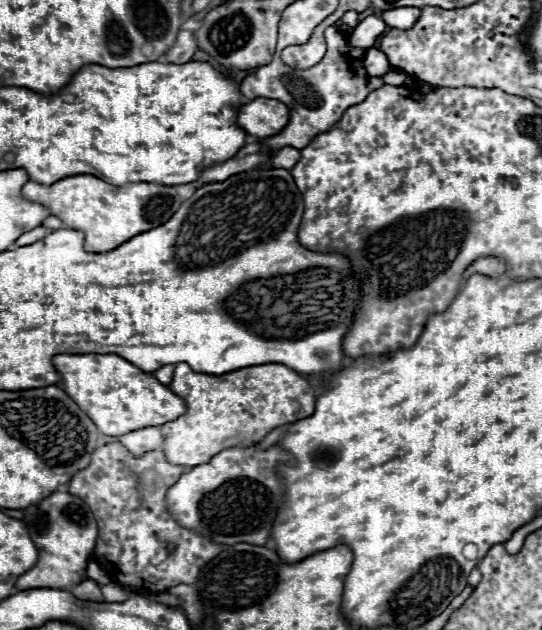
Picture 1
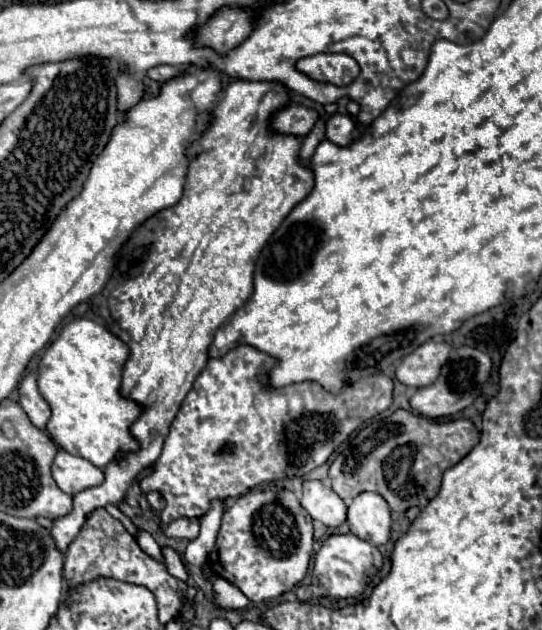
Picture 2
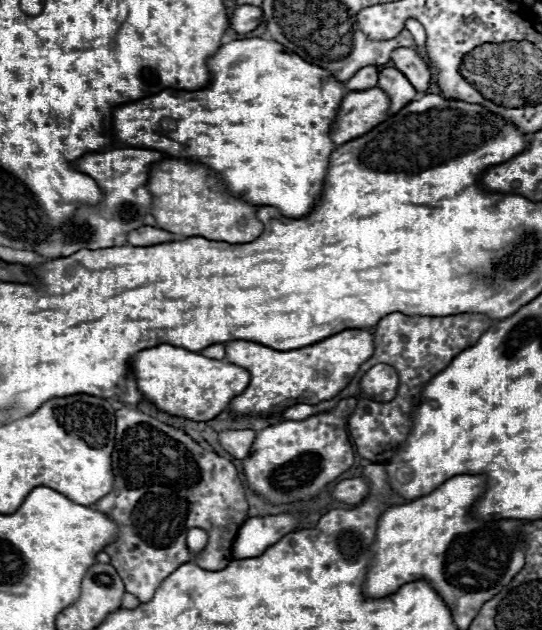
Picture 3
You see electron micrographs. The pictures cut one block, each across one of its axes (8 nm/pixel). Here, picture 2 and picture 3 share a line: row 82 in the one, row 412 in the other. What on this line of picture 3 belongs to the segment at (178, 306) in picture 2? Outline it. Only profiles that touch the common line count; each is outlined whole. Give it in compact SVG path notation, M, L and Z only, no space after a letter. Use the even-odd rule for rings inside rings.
M344 330L312 346L286 352L256 342L228 342L226 362L244 368L250 374L248 388L230 402L230 414L232 418L274 416L292 404L320 404L332 400L348 386L360 364L372 356L372 348L372 334L368 330Z

